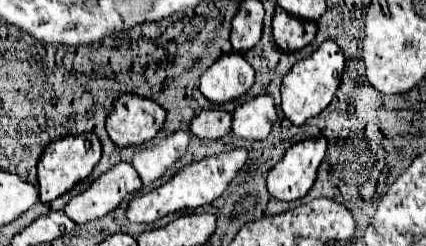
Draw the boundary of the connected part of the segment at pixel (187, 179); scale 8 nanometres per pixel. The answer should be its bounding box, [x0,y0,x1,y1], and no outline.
[125,148,247,222]

